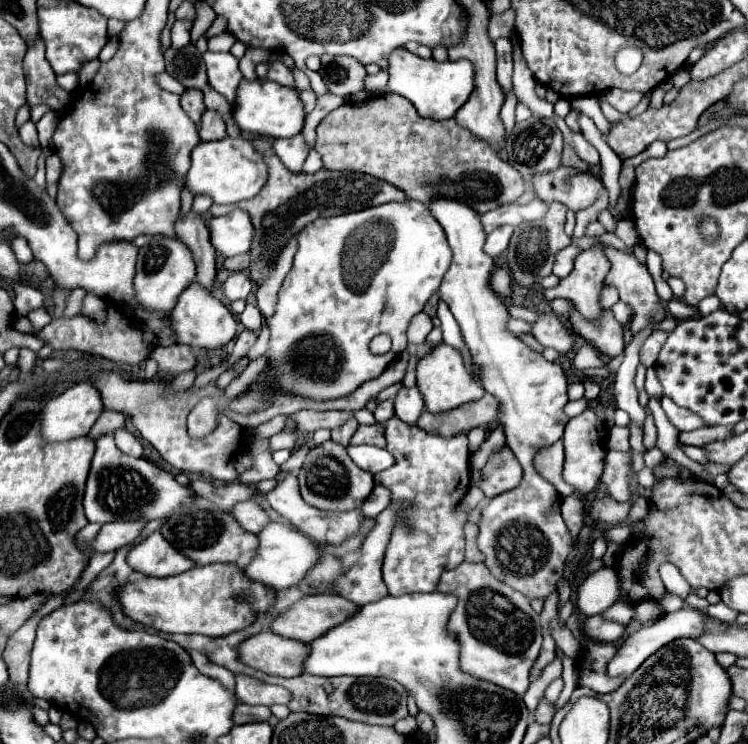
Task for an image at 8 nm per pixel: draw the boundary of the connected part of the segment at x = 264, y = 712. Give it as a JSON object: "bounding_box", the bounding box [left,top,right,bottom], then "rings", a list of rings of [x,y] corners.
{"bounding_box":[234,704,272,724],"rings":[[[238,704],[234,710],[234,724],[248,724],[248,722],[266,722],[272,716],[268,706],[250,706]]]}

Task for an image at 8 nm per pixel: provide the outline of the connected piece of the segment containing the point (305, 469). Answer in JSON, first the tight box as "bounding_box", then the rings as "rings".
{"bounding_box":[298,440,374,512],"rings":[[[332,440],[324,442],[322,446],[314,446],[306,456],[306,462],[298,474],[300,494],[306,504],[324,510],[324,512],[348,512],[358,508],[374,490],[374,476],[362,472],[350,456],[346,456],[346,448],[334,444]]]}

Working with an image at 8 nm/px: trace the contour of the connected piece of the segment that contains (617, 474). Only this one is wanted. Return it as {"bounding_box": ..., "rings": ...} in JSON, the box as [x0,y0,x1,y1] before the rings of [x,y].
{"bounding_box":[602,452,632,502],"rings":[[[608,452],[608,464],[602,474],[602,482],[608,486],[608,496],[612,496],[618,502],[630,500],[630,464],[632,464],[632,452]]]}

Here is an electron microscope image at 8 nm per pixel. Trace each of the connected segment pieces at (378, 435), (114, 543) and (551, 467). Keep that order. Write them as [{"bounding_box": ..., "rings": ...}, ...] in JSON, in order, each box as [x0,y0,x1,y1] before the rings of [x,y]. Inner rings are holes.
[{"bounding_box":[350,424,386,448],"rings":[[[372,424],[372,426],[360,426],[356,430],[356,434],[352,436],[350,444],[372,444],[378,448],[386,446],[386,438],[384,438],[384,426],[382,424]]]},{"bounding_box":[88,522,144,554],"rings":[[[110,522],[110,524],[104,524],[102,530],[98,532],[98,536],[92,542],[88,542],[88,548],[94,554],[114,552],[114,550],[134,542],[140,536],[142,528],[144,528],[142,522]]]},{"bounding_box":[534,440,574,496],"rings":[[[558,440],[550,448],[544,448],[542,452],[538,452],[538,456],[536,456],[534,462],[536,462],[536,468],[540,470],[540,474],[546,480],[552,480],[552,484],[556,486],[556,490],[562,496],[572,496],[574,494],[574,488],[570,484],[566,484],[564,478],[562,478],[562,468],[564,468],[562,440]]]}]

